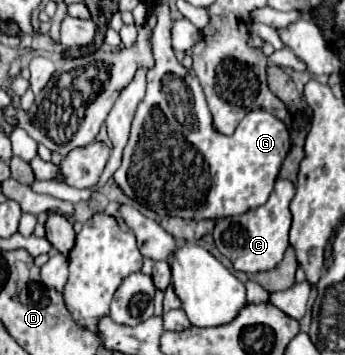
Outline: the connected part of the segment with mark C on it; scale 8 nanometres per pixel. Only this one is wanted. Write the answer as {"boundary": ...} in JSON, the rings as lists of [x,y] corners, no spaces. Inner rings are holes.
{"boundary":[[[276,179],[274,191],[270,199],[244,215],[216,219],[214,227],[214,243],[218,251],[228,257],[236,271],[244,273],[260,273],[260,271],[272,271],[278,267],[280,259],[284,257],[284,251],[288,249],[288,231],[290,231],[290,211],[288,205],[294,199],[294,185],[288,179]]]}

